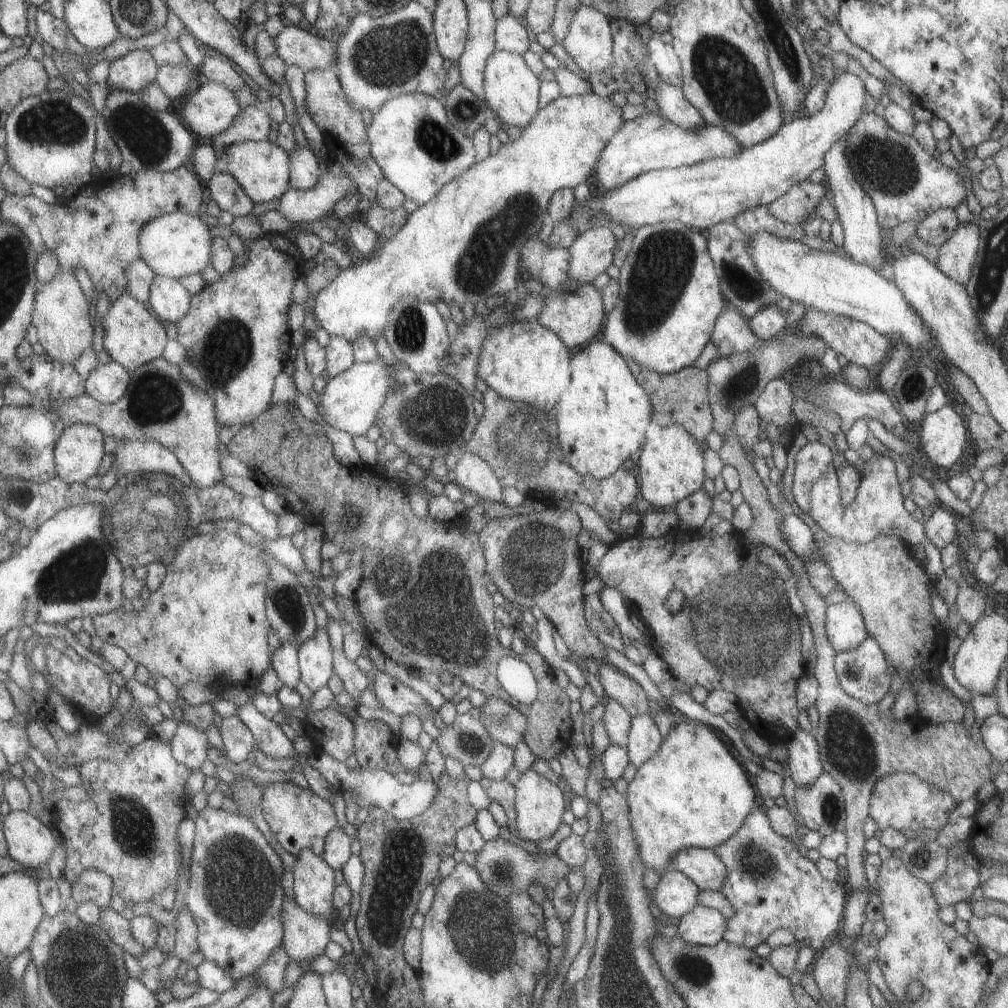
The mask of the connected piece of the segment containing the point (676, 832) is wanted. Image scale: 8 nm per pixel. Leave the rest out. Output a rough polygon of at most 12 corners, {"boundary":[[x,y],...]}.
{"boundary":[[675,720],[624,794],[658,875],[755,809],[751,776],[699,721]]}

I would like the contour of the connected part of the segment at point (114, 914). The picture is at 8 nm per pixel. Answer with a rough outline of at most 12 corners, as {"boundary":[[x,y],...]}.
{"boundary":[[111,906],[98,925],[137,959],[147,952],[133,938],[130,920]]}

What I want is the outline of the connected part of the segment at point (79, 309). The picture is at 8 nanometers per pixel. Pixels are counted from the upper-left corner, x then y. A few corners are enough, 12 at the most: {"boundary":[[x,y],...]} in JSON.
{"boundary":[[59,270],[36,294],[32,325],[53,360],[93,344],[89,300]]}

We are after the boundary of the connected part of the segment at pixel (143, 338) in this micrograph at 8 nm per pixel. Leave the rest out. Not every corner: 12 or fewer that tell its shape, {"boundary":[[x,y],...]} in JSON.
{"boundary":[[125,292],[101,321],[103,348],[132,373],[164,353],[166,322]]}

